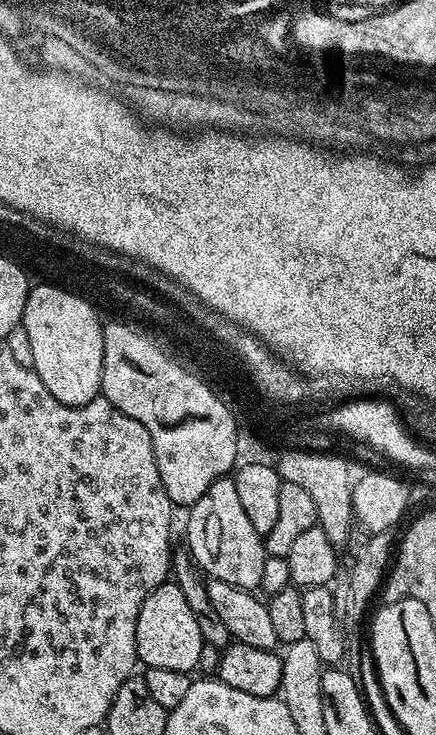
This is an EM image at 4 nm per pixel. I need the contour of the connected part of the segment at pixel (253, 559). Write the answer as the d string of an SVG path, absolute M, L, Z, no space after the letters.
M225 478L214 481L210 490L206 490L206 494L202 494L202 498L198 498L198 502L191 505L189 512L192 513L188 516L188 545L186 548L197 569L205 577L230 582L230 586L235 588L259 589L262 582L263 562L266 557L264 541L258 534L258 530L254 530L250 518L246 518L246 514L242 510L235 479Z

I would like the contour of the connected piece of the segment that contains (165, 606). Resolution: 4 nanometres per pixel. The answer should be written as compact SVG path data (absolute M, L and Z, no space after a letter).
M166 582L158 586L146 602L142 602L142 610L138 610L136 659L144 668L191 673L198 669L199 654L204 644L202 630L198 630L198 622L176 583Z

